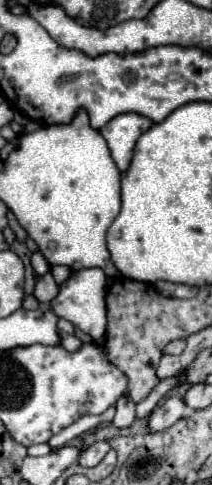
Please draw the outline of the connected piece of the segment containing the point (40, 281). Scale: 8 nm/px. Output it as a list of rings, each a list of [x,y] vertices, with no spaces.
[[[51,273],[35,275],[35,299],[41,303],[49,303],[57,295],[57,283]]]

